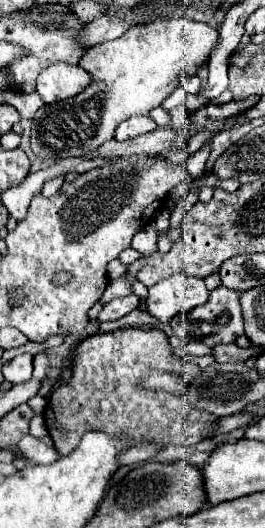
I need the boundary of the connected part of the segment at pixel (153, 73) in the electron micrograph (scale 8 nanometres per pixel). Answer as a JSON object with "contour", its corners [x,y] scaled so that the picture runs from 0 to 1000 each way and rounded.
{"contour":[[[645,34],[645,38],[585,38],[570,45],[502,49],[442,76],[381,80],[306,110],[298,125],[343,140],[343,159],[291,182],[260,189],[230,189],[208,197],[170,197],[140,208],[117,239],[117,280],[147,299],[230,303],[260,295],[306,295],[306,288],[336,288],[336,280],[366,280],[389,269],[434,258],[434,242],[494,223],[494,220],[555,220],[577,205],[592,205],[668,163],[691,140],[736,144],[751,129],[789,114],[796,98],[819,91],[834,64],[811,49],[781,42],[728,42],[706,34]]]}

